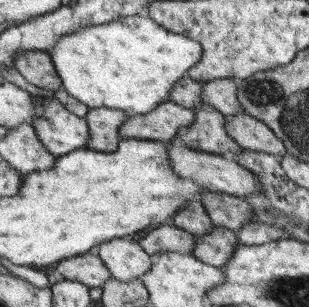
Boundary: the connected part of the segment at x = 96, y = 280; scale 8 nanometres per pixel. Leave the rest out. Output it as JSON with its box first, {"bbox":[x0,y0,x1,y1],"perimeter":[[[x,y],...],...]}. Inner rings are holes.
{"bbox":[55,253,111,287],"perimeter":[[[95,253],[63,259],[55,265],[55,275],[65,281],[77,281],[87,287],[103,287],[111,279],[111,271]]]}

